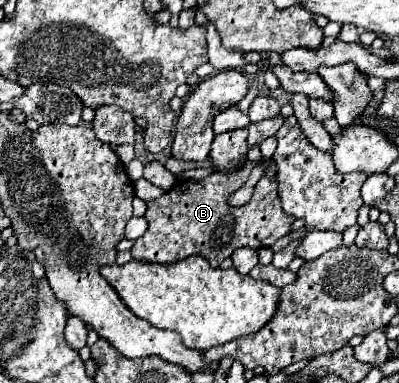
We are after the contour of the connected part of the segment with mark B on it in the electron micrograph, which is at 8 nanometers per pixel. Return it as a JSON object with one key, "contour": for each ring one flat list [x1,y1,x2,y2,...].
{"contour":[[246,164,232,172,214,172,202,180,182,180,162,198,148,202,148,230,142,238,134,240,132,258,150,264,174,264,188,256,202,256,212,268,218,268,236,248,248,246,258,250,272,246,278,238,286,236,294,218,282,210,276,180,272,176,262,176,258,180,248,204,228,204,228,196,244,186,250,168,252,166]]}

